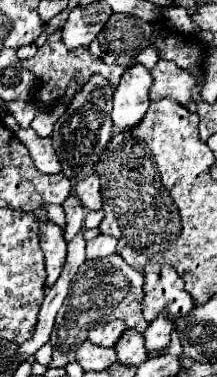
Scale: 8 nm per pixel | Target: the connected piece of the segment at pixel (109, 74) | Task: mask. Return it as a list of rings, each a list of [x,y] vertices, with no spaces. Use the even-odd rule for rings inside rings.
[[[58,29],[54,35],[50,35],[48,41],[46,41],[42,47],[38,47],[38,53],[36,53],[34,57],[24,59],[22,65],[28,67],[28,69],[42,81],[40,87],[38,87],[38,91],[36,91],[36,95],[34,95],[34,101],[44,103],[44,105],[48,105],[48,107],[60,103],[60,97],[64,97],[66,85],[68,85],[68,81],[70,81],[72,77],[78,79],[78,87],[76,87],[76,91],[78,91],[78,89],[88,81],[88,77],[90,77],[92,73],[100,73],[102,77],[106,77],[112,87],[116,87],[116,83],[120,81],[120,75],[124,73],[124,67],[120,67],[120,65],[106,65],[102,59],[92,57],[86,47],[78,47],[76,51],[66,51],[66,47],[64,47],[64,43],[62,43],[62,39],[60,39],[60,29]]]

